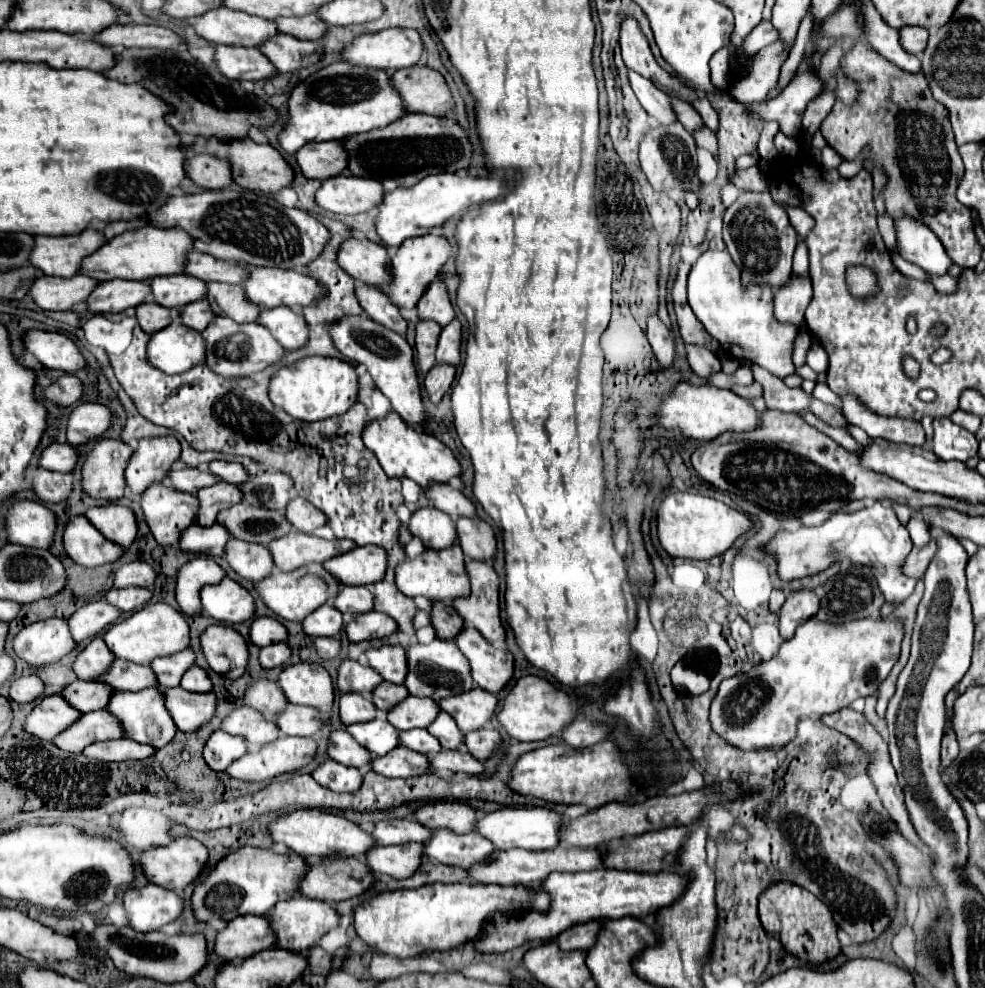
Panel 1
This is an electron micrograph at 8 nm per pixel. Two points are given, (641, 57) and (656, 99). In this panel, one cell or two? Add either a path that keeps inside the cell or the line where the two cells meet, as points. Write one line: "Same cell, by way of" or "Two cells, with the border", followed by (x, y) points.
Two cells, with the border (627, 68), (633, 69), (636, 73), (641, 73), (644, 77), (650, 79), (656, 87), (667, 93)

